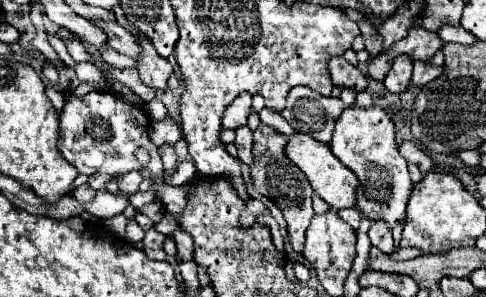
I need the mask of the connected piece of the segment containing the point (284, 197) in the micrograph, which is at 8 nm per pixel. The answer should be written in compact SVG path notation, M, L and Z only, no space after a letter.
M260 124L260 128L254 130L254 162L250 164L250 180L254 184L254 188L270 198L284 214L286 222L288 222L288 234L290 234L290 242L292 248L296 252L302 252L304 248L304 234L310 226L310 220L314 216L312 210L312 186L306 178L306 174L302 174L302 170L298 166L294 166L290 162L290 158L286 156L286 136L276 132L274 128Z

